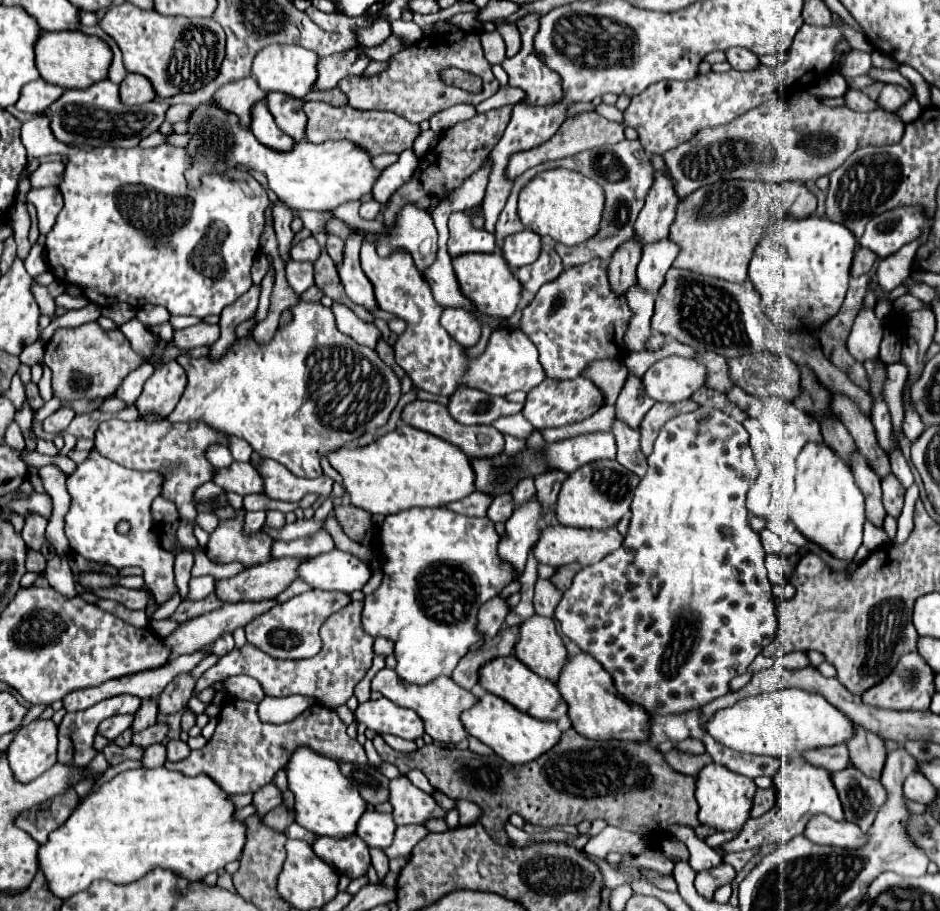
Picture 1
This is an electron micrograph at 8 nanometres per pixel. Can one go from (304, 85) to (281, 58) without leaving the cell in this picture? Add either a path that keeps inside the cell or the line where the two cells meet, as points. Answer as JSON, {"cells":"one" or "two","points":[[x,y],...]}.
{"cells":"one","points":[[294,69]]}

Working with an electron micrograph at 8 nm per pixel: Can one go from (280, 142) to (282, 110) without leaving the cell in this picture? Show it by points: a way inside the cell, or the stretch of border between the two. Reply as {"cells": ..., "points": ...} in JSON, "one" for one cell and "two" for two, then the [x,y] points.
{"cells":"two","points":[[264,99],[266,107],[273,115],[277,126],[285,134],[294,138],[296,142]]}

